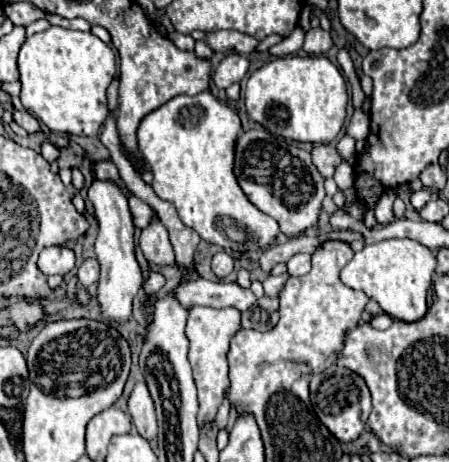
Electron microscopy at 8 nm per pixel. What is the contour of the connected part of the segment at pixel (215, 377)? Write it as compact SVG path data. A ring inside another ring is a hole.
M192 307L190 317L186 323L186 337L190 341L190 351L188 351L188 361L194 369L194 381L198 387L198 425L202 427L204 423L214 421L216 411L224 399L224 393L230 385L228 381L228 345L234 333L240 329L240 311L238 309L212 309L212 307Z

